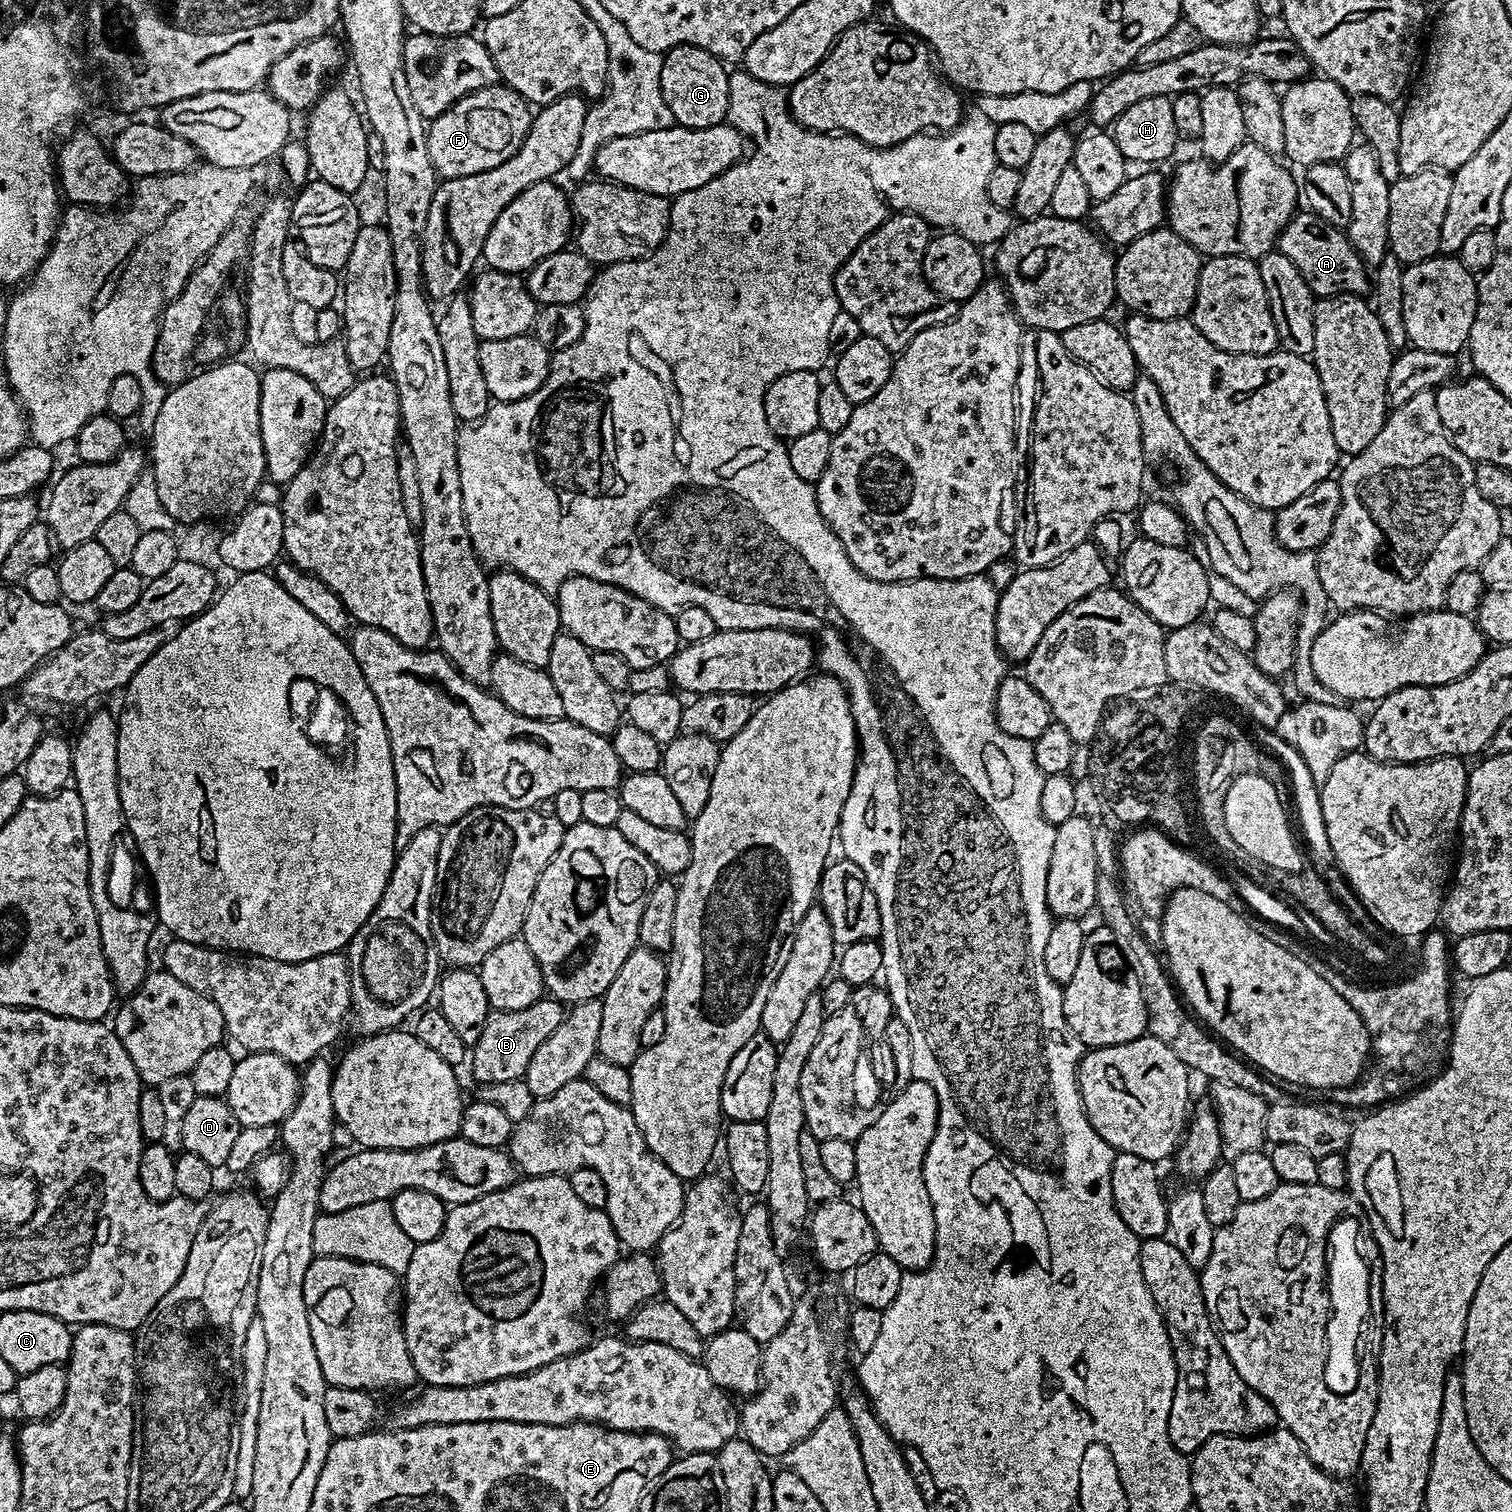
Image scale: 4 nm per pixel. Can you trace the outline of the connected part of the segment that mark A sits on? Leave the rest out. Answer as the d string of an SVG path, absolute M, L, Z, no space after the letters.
M1311 210L1297 211L1290 223L1280 231L1278 250L1294 262L1298 274L1306 278L1306 286L1310 286L1312 295L1317 298L1369 291L1369 269L1348 240L1347 231L1330 226Z

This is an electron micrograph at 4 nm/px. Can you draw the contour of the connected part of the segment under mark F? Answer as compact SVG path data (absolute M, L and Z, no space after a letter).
M500 82L464 96L457 104L453 104L427 125L430 162L436 168L437 177L451 178L482 174L486 170L494 170L494 166L502 166L502 162L506 162L513 156L526 138L528 127L532 125L533 115L533 109L528 101L523 100L514 89Z

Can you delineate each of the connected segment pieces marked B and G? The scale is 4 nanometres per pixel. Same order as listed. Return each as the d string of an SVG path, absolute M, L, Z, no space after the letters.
M541 998L522 1010L493 1011L486 1026L482 1026L478 1042L470 1048L472 1076L477 1080L475 1083L483 1086L521 1079L530 1066L530 1058L534 1058L534 1050L538 1050L538 1046L542 1046L542 1042L546 1042L554 1030L558 1030L565 1011L565 1005L551 998Z
M680 44L665 53L662 70L663 98L670 107L673 121L679 126L692 129L713 128L727 119L729 110L729 71L725 63L701 47Z

